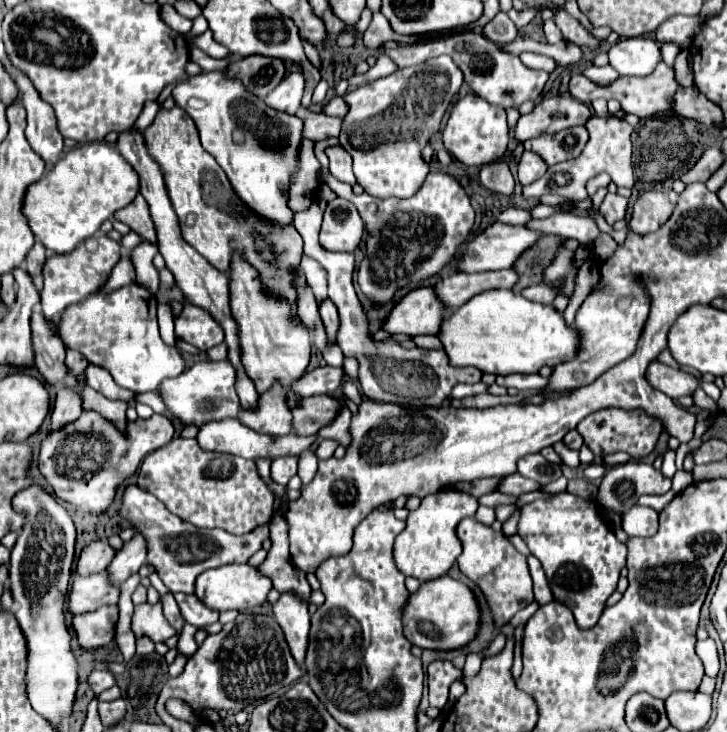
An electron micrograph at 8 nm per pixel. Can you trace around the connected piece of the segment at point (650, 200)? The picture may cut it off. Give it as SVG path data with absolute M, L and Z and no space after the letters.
M646 192L634 204L630 228L638 234L654 232L670 218L672 210L674 210L674 204L668 200L666 194Z

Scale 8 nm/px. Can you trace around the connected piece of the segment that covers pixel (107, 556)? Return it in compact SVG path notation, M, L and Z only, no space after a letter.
M96 540L88 546L84 546L80 552L80 558L78 558L76 574L78 576L90 576L90 574L104 572L106 566L110 564L110 560L114 558L114 554L116 552L108 546L106 540Z

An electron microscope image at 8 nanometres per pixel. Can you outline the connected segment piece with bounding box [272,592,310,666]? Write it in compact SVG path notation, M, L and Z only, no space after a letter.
M282 592L278 602L272 606L274 618L286 634L286 642L292 650L294 660L302 666L306 644L308 644L308 630L310 630L310 614L306 604L294 596L294 592Z

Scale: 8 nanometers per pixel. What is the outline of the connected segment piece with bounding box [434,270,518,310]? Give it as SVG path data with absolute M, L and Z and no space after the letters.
M514 270L500 272L480 272L480 274L450 274L434 284L434 292L438 292L438 300L446 304L446 308L460 308L470 296L476 296L490 288L512 288L518 280Z

